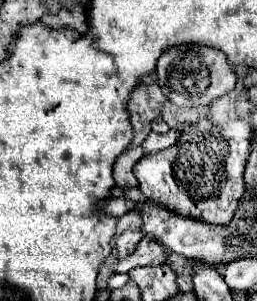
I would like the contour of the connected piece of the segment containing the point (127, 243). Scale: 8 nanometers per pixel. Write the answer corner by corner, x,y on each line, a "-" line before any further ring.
125,231
117,237
115,241
115,249
117,249
117,257
127,257
129,253
133,253
133,249
137,247
137,243
141,241
143,233
141,231

